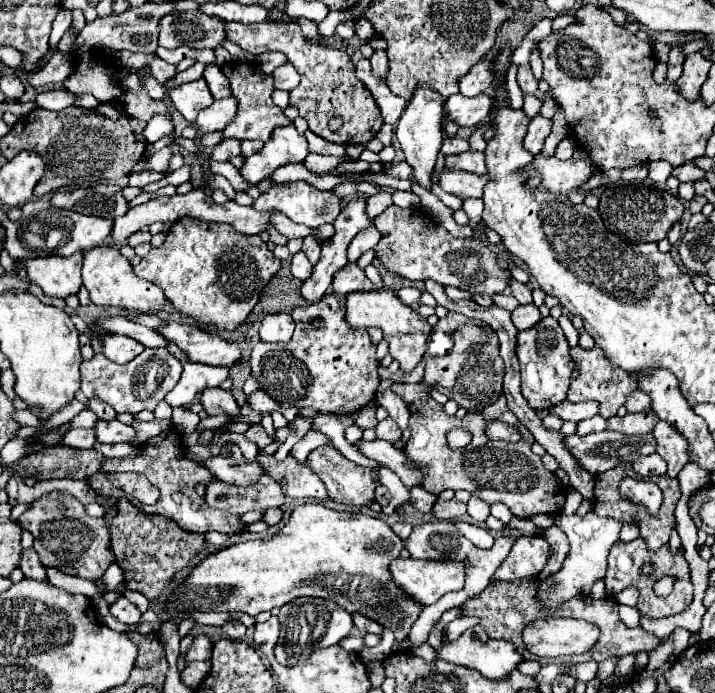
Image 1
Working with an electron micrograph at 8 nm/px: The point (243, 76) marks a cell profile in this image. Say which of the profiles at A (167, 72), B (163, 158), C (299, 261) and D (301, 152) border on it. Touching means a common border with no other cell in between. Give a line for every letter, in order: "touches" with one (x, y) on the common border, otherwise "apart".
A: apart
B: apart
C: apart
D: touches (275, 128)

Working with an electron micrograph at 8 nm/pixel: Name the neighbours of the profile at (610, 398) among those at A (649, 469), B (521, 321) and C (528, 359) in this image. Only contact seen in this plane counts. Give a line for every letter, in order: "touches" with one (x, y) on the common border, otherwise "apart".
A: apart
B: apart
C: touches (571, 372)

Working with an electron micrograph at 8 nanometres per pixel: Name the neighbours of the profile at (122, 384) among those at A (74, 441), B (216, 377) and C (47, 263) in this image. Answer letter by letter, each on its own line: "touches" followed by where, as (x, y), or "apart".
A: apart
B: touches (176, 383)
C: apart

